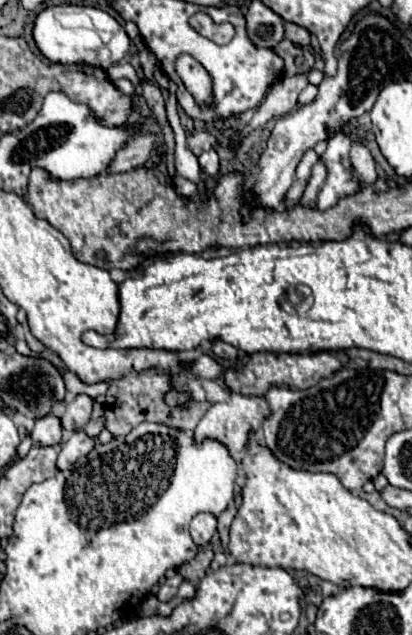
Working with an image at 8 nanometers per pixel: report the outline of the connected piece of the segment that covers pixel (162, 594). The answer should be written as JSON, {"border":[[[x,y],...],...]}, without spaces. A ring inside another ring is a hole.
{"border":[[[175,576],[175,578],[169,578],[161,588],[159,588],[159,594],[157,594],[157,598],[159,600],[163,600],[163,602],[167,602],[171,596],[175,596],[175,592],[177,592],[177,586],[181,584],[181,576]]]}

